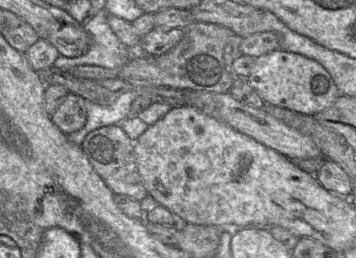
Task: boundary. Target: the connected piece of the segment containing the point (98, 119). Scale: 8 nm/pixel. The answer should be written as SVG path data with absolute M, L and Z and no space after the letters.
M134 92L121 94L114 103L101 106L85 99L87 109L87 121L83 128L68 135L68 140L81 146L86 135L98 128L121 124L127 117L131 116L131 105L136 99Z

